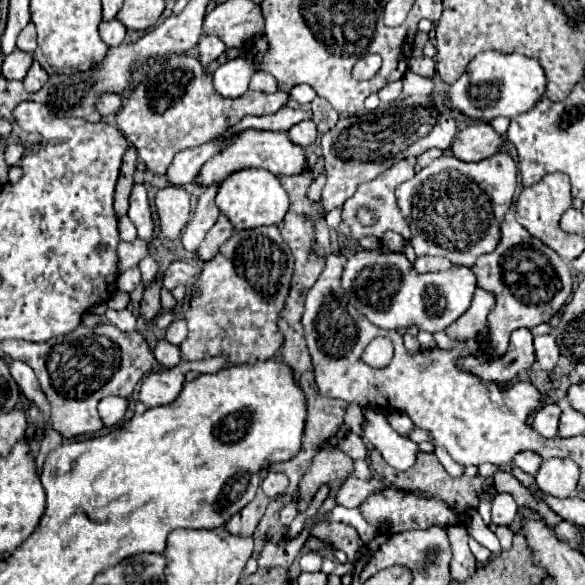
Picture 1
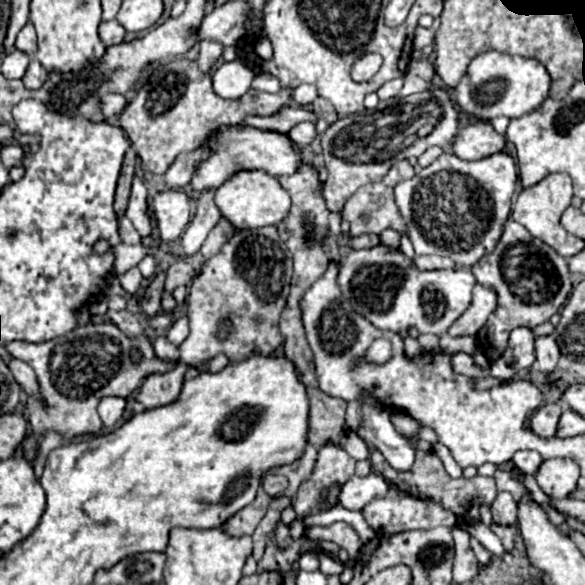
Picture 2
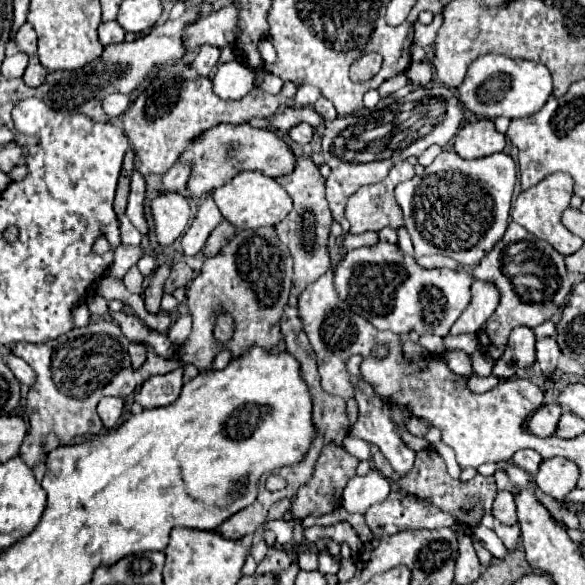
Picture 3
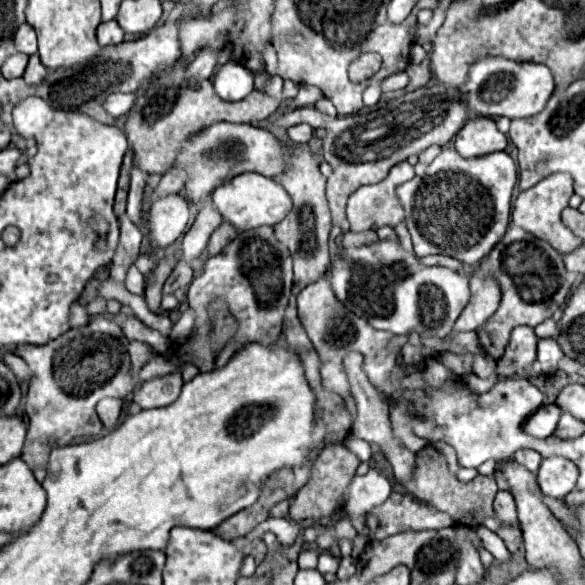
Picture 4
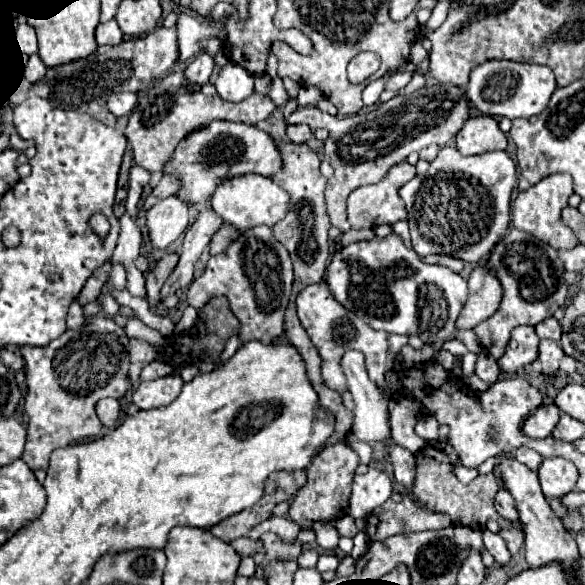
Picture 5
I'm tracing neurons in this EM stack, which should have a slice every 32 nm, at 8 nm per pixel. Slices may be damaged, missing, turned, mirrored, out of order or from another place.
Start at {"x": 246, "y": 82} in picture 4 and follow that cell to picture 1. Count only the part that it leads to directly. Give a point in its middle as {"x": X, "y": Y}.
{"x": 231, "y": 81}

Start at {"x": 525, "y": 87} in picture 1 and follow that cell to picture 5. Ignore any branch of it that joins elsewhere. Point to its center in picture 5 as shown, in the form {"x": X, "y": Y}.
{"x": 500, "y": 89}

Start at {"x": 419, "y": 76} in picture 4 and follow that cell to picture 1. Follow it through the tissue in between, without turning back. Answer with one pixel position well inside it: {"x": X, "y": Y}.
{"x": 424, "y": 66}

